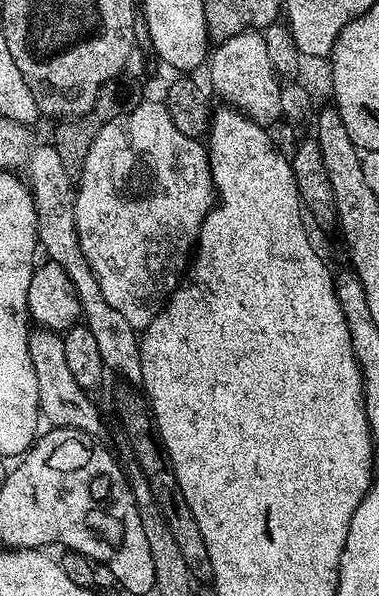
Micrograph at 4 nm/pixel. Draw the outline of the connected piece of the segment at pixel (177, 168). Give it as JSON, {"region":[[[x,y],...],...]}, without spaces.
{"region":[[[144,101],[139,103],[137,109],[127,111],[121,117],[109,121],[103,126],[101,133],[97,133],[93,145],[89,145],[89,157],[85,157],[85,165],[77,179],[75,193],[77,237],[85,261],[97,277],[97,285],[101,287],[101,297],[105,297],[108,305],[113,309],[117,309],[117,313],[121,313],[121,317],[125,317],[125,321],[129,321],[131,327],[142,329],[149,326],[153,321],[153,317],[157,317],[159,312],[163,310],[167,300],[175,292],[175,288],[180,286],[189,266],[189,256],[192,254],[195,244],[199,241],[201,225],[216,202],[217,192],[215,183],[211,180],[211,162],[207,156],[206,146],[198,139],[185,137],[185,133],[181,133],[181,129],[177,129],[177,125],[173,125],[173,117],[169,117],[166,102],[150,103],[150,101]]]}

